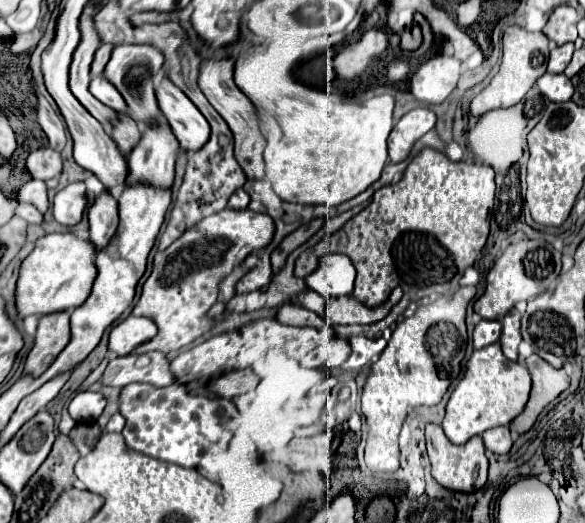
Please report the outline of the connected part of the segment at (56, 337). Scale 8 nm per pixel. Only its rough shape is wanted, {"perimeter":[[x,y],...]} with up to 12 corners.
{"perimeter":[[71,311],[39,319],[25,373],[39,377],[71,337]]}

